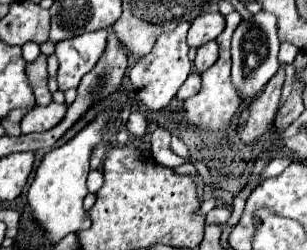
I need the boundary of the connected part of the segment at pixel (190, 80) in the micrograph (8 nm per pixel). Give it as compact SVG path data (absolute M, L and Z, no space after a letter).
M191 73L191 75L187 77L187 81L181 85L181 89L177 91L175 97L177 97L179 101L185 101L185 99L193 97L199 89L201 89L201 77L199 77L199 73Z

